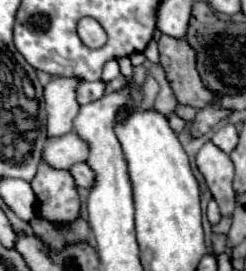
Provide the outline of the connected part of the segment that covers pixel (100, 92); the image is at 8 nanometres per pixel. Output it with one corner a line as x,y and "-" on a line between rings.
96,80
96,82
82,82
78,86
78,104
88,104
98,98
102,98
106,92
106,82

